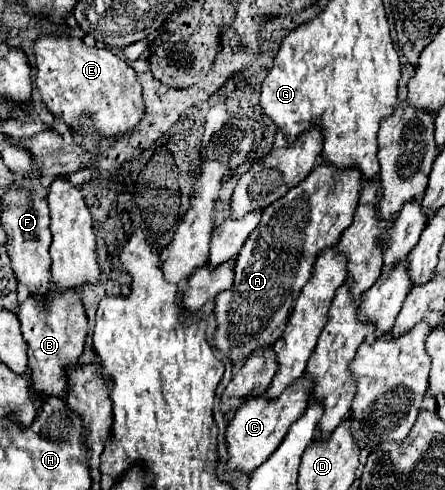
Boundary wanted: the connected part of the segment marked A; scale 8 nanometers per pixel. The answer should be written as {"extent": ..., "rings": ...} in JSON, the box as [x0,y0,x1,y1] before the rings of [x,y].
{"extent":[214,163,360,367],"rings":[[[322,163],[300,185],[262,211],[260,227],[248,235],[236,257],[232,287],[222,291],[214,301],[218,323],[214,347],[230,357],[236,367],[242,367],[250,353],[270,347],[280,337],[302,287],[314,271],[318,255],[334,247],[342,231],[352,223],[360,189],[360,171],[334,171]]]}

